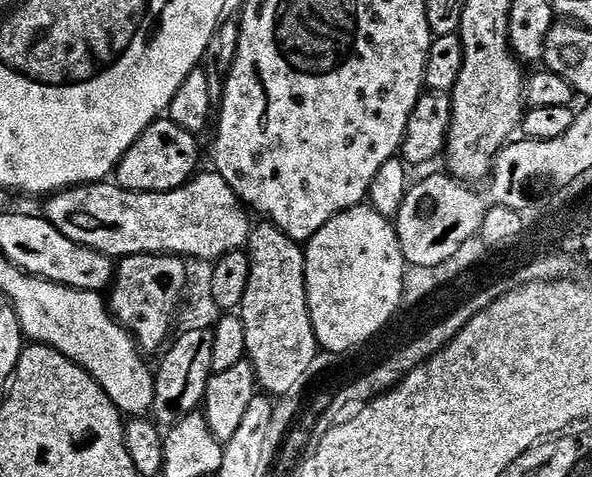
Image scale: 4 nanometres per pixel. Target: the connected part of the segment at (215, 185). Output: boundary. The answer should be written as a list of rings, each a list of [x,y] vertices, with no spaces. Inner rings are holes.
[[[199,173],[184,187],[155,193],[155,255],[218,261],[250,244],[253,222],[239,195],[217,173]]]

